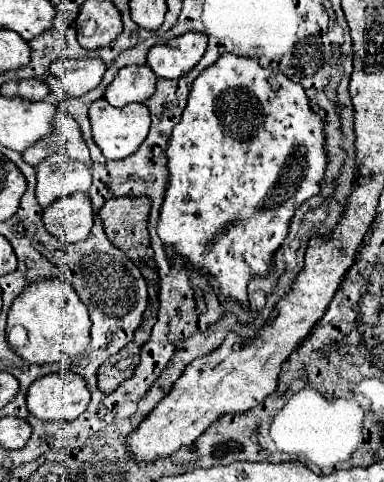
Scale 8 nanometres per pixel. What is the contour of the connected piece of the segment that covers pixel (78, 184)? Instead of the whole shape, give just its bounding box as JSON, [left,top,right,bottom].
[36,150,92,208]

